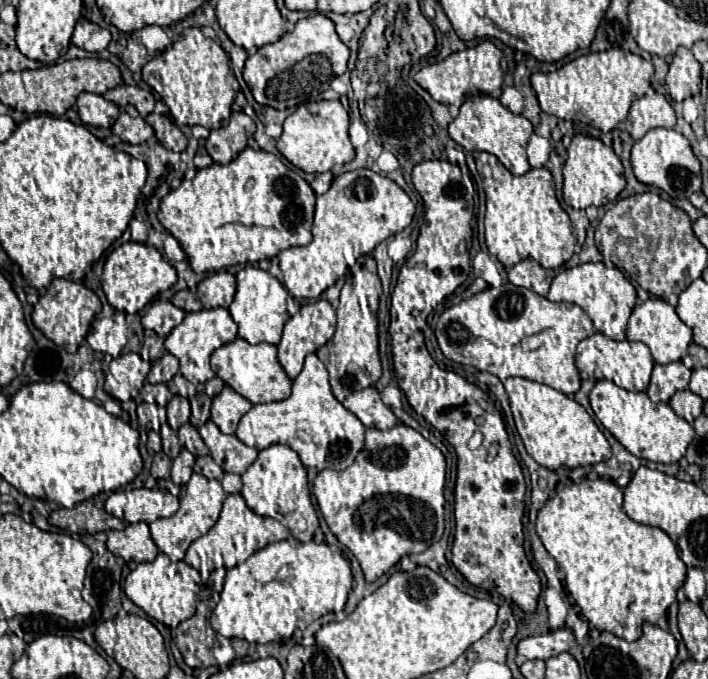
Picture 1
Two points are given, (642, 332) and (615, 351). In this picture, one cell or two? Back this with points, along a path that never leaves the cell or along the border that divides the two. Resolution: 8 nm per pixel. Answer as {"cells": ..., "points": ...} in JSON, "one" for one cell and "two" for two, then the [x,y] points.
{"cells":"two","points":[[626,339],[629,342],[643,342],[643,344],[646,344],[649,347],[649,350],[651,351],[651,356],[653,356],[653,360],[656,363]]}

